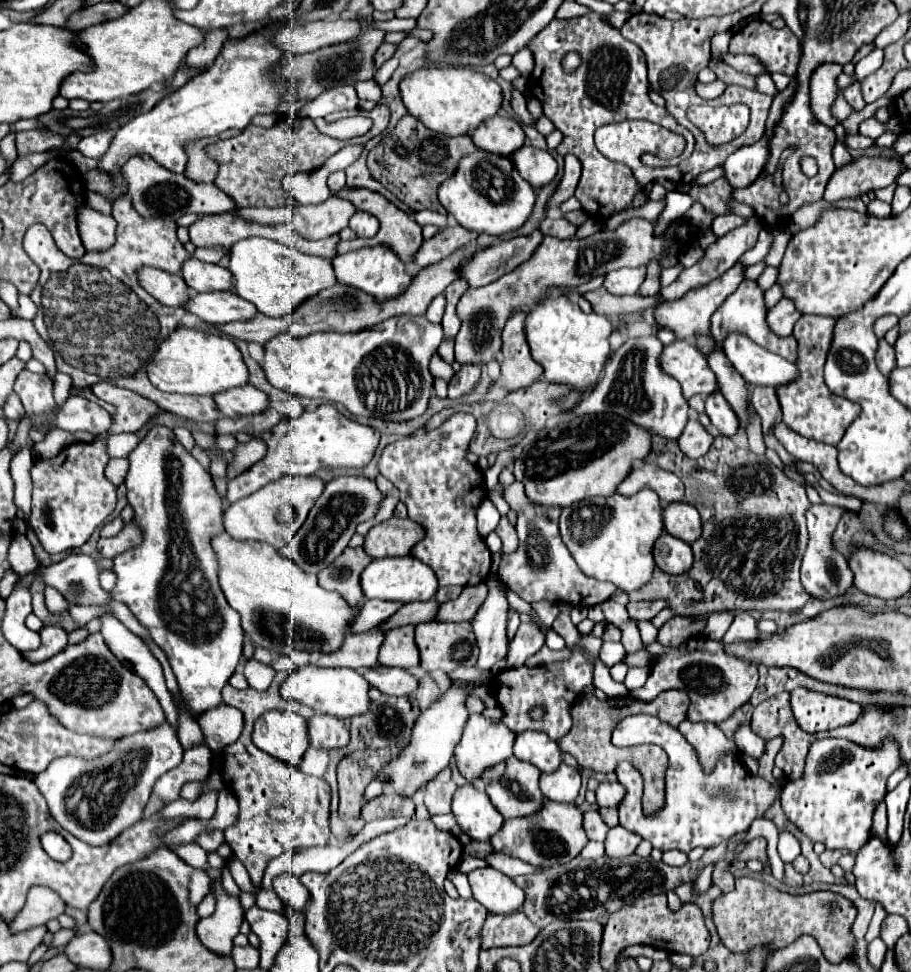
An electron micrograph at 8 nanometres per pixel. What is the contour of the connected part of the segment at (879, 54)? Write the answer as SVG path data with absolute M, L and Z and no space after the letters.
M875 48L869 56L865 56L857 66L855 66L855 76L857 76L857 82L861 82L867 74L875 72L879 69L883 63L884 52L882 49Z

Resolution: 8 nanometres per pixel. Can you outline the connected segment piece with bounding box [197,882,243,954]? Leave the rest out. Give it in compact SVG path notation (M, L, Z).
M219 882L215 886L219 894L217 908L211 916L199 920L197 936L209 950L215 950L219 954L231 954L233 938L239 934L239 926L243 922L243 910L237 898L223 892Z

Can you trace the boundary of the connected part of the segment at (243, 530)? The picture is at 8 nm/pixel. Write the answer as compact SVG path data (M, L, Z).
M281 478L231 504L223 514L223 526L235 540L259 540L279 550L291 542L323 488L325 484L319 478Z

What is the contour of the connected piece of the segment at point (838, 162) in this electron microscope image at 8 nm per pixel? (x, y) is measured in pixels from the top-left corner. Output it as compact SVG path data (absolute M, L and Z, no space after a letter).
M837 142L835 144L835 150L833 150L833 162L835 162L835 166L847 166L847 164L851 164L851 154L847 152L847 148L841 144L841 142Z

